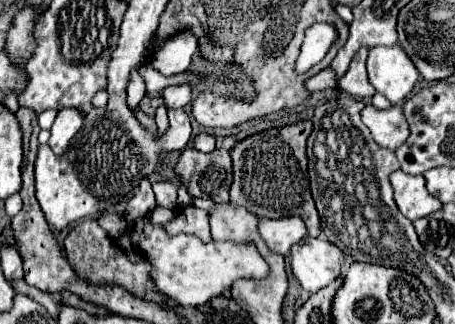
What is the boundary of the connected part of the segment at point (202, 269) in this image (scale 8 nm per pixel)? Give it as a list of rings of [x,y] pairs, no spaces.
[[[144,225],[142,239],[136,243],[142,255],[152,263],[150,277],[160,293],[176,299],[180,305],[202,305],[210,297],[222,295],[240,277],[262,279],[268,275],[268,265],[254,245],[236,243],[202,243],[192,235],[170,237],[160,225]]]

